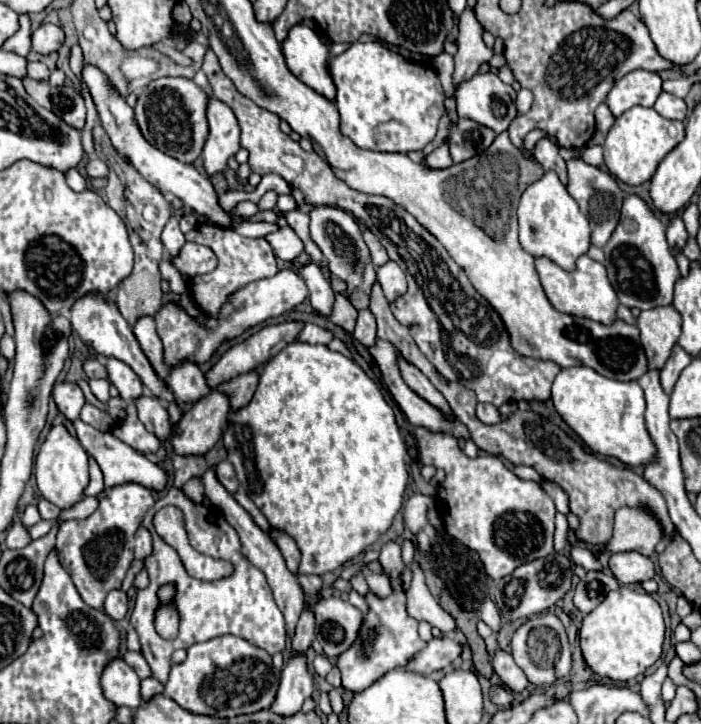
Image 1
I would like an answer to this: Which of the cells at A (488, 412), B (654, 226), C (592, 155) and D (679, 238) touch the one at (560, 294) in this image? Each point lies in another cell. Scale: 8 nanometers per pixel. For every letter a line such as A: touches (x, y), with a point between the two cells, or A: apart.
A: apart
B: touches (610, 283)
C: apart
D: apart

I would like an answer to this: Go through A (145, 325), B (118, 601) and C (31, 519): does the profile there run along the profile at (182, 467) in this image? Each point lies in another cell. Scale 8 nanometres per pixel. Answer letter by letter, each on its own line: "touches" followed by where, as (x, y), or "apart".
A: apart
B: apart
C: apart

